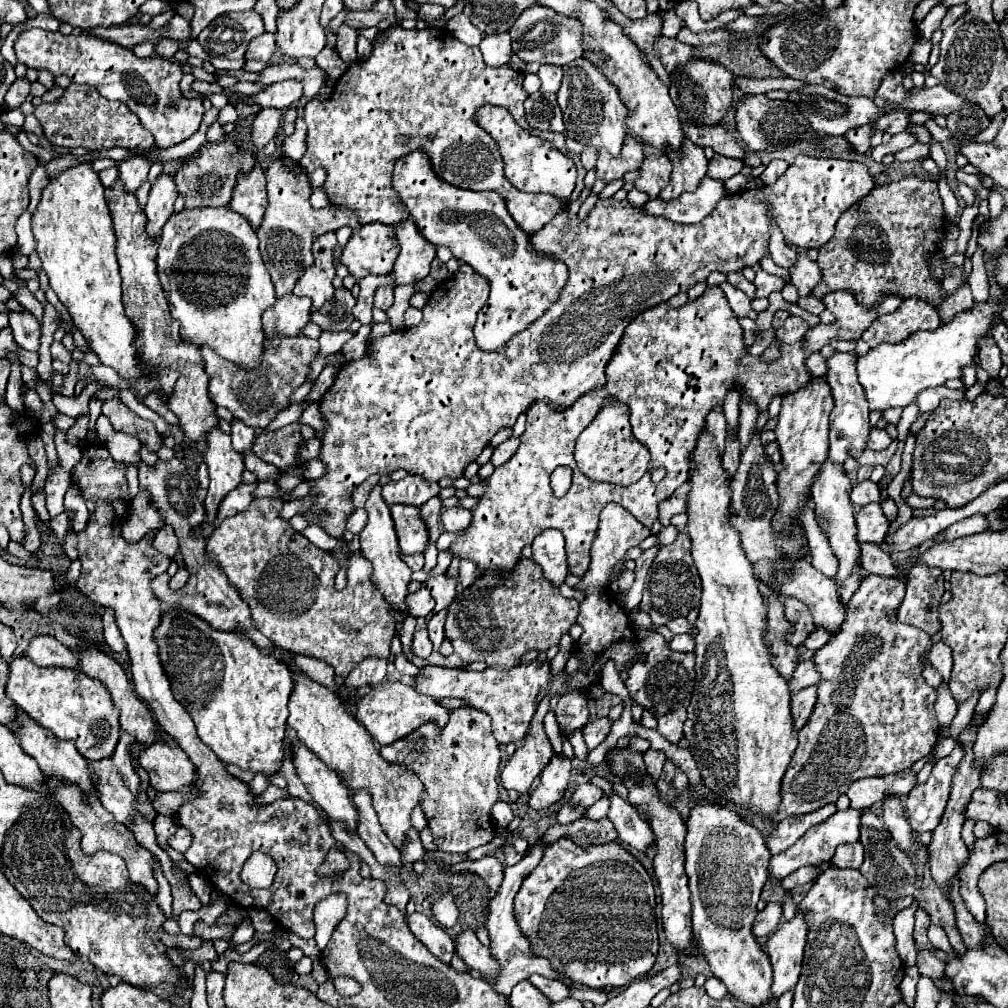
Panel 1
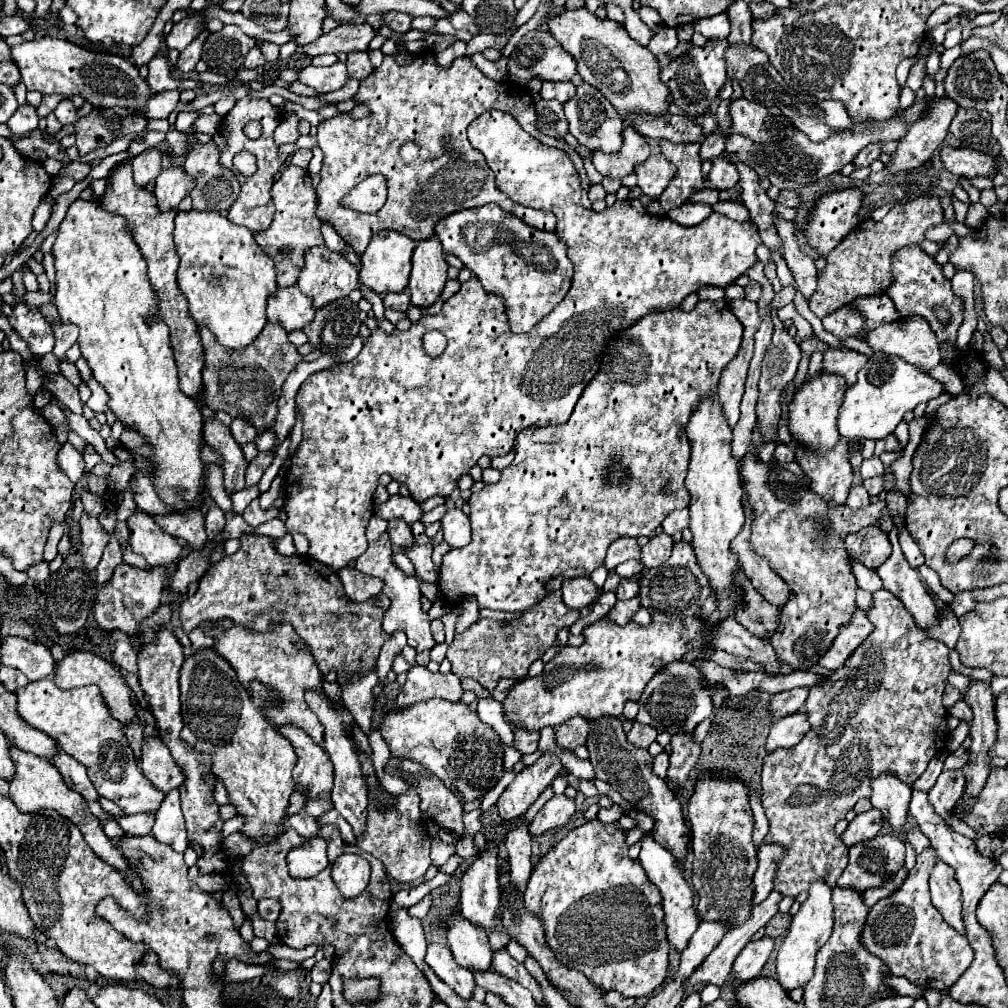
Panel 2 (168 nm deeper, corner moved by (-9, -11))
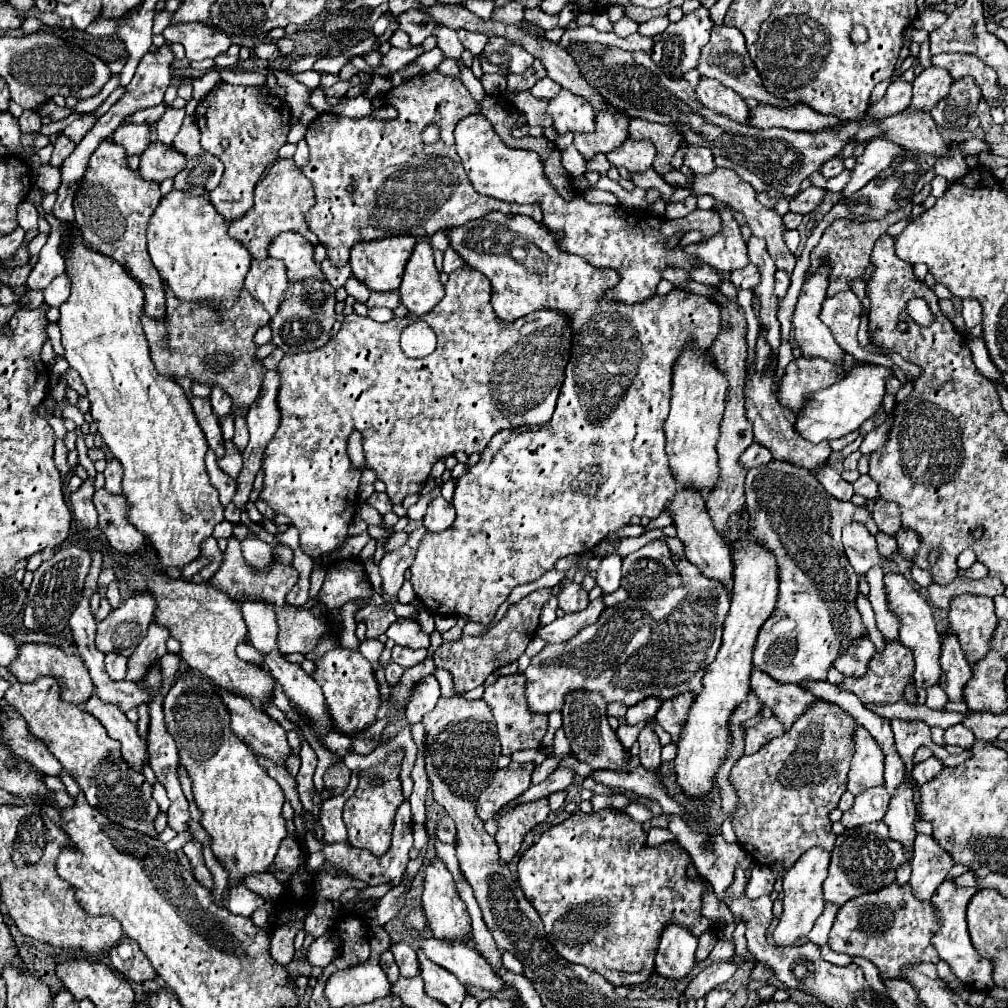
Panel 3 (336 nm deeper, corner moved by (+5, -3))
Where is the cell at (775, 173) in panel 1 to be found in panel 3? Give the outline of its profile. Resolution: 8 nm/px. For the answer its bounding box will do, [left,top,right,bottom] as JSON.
[790,187,824,215]

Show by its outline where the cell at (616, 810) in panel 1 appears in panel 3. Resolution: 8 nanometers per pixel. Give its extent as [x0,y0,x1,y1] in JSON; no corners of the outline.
[656,923,698,979]

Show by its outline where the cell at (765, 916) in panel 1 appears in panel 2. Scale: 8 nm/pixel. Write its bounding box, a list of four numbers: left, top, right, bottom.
[732,937,774,981]

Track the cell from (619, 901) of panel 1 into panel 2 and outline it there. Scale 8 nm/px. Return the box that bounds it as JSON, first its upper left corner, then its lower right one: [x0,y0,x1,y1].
[524,821,668,997]

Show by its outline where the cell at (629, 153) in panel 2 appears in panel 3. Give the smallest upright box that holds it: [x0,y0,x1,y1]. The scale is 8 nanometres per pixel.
[574,113,628,159]

